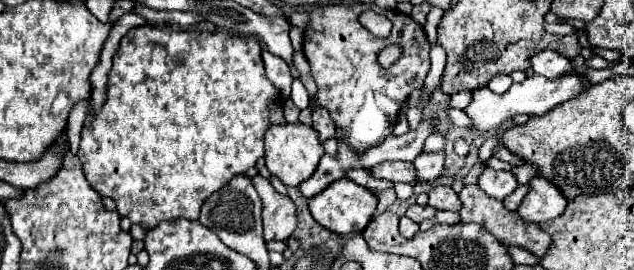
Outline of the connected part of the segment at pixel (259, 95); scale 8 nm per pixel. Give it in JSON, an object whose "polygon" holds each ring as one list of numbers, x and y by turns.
{"polygon":[[136,27,130,29,128,35,120,41,120,49,114,55,114,65,108,73,108,89,106,89,106,101,98,111,92,111,88,115,88,127,90,131,82,131,82,141,78,149,78,157,82,157,82,165,86,171,88,183,100,193,110,195,116,201,116,209,120,215,128,215,132,223,142,223,146,229,156,227,160,221,186,217,186,219,198,219,200,207,206,201,208,195,212,195,218,187,226,185,236,173,244,173,256,165,256,161,264,155,264,133,270,125,282,125,284,113,282,113,282,99,280,93,270,87,270,81,264,77,264,63,262,63,262,45,256,37,238,37,228,33,196,33,196,31,172,31,172,29,156,29,156,27]]}

